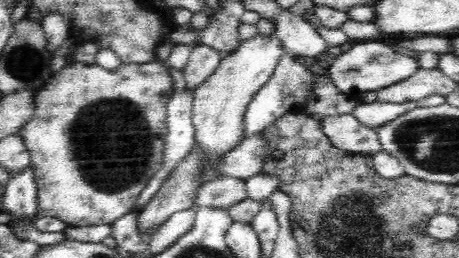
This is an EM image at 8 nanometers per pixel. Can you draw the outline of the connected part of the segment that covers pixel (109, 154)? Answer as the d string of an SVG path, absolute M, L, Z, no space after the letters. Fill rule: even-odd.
M74 59L59 72L51 74L47 82L35 92L35 110L32 119L29 119L20 131L20 136L24 138L24 144L30 152L30 167L34 170L34 176L36 176L38 187L36 217L38 220L44 217L57 218L72 227L112 225L120 217L131 213L135 209L142 191L146 188L152 176L160 169L163 162L165 139L168 133L167 105L170 98L175 94L172 87L174 87L172 75L170 75L169 69L164 66L163 62L159 60L143 64L127 63L120 65L118 69L106 70L104 66L96 63L86 64Z

